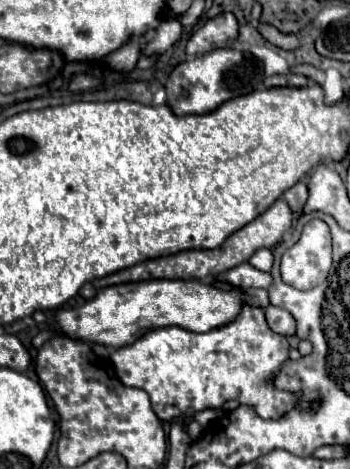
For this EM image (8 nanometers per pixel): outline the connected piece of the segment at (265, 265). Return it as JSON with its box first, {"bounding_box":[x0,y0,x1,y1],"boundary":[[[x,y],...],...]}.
{"bounding_box":[248,249,272,271],"boundary":[[[258,249],[250,261],[248,261],[252,267],[256,267],[258,271],[270,271],[272,269],[272,253],[270,249]]]}

